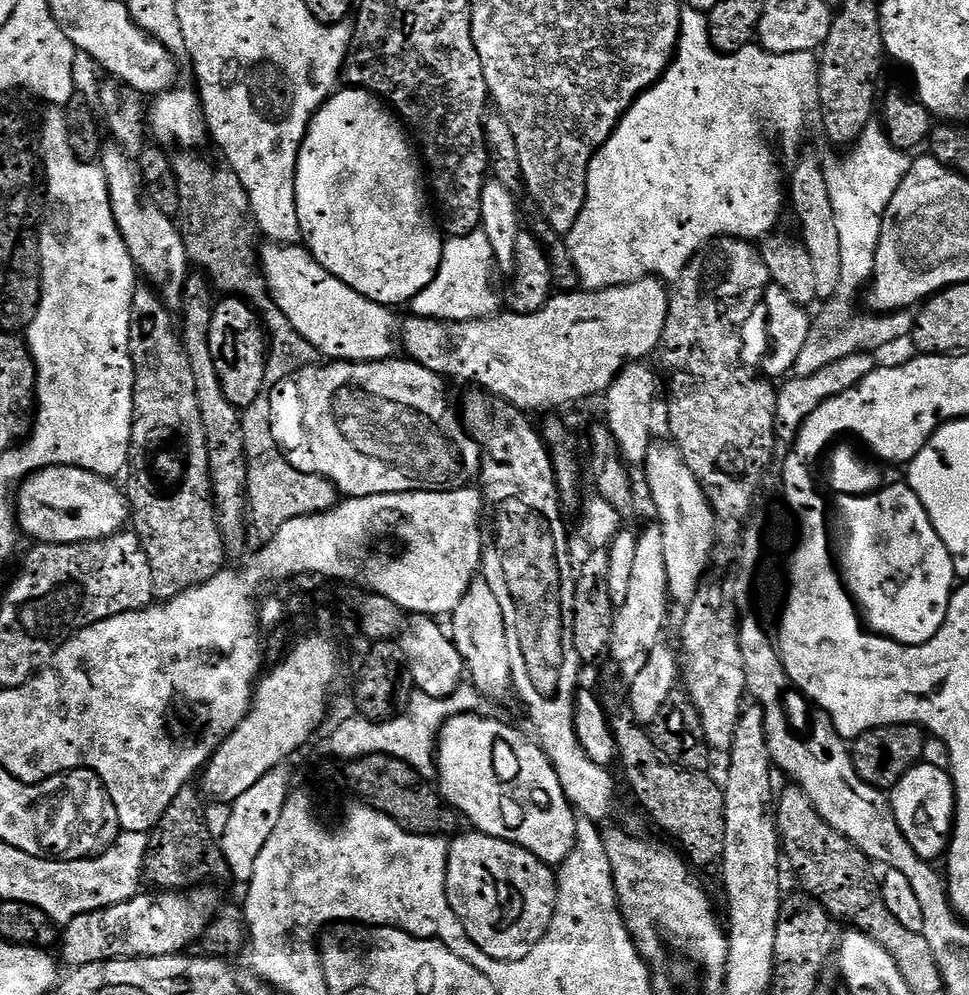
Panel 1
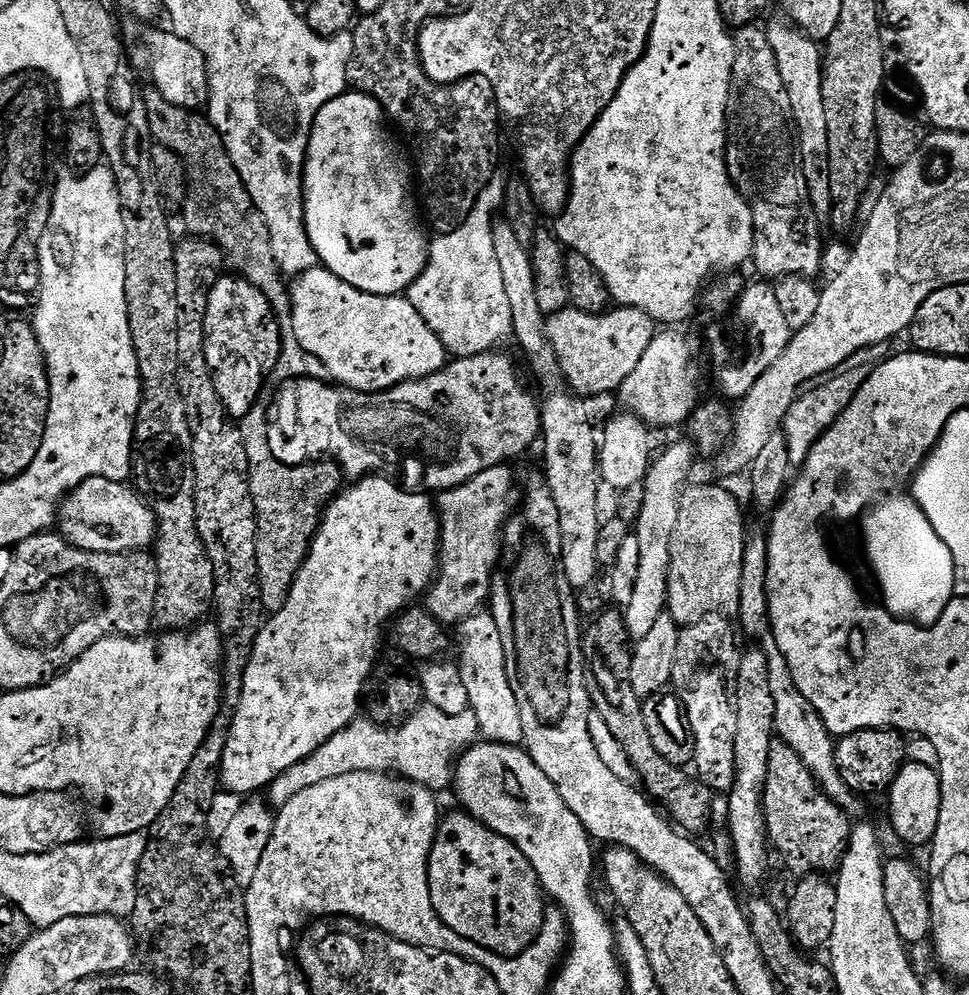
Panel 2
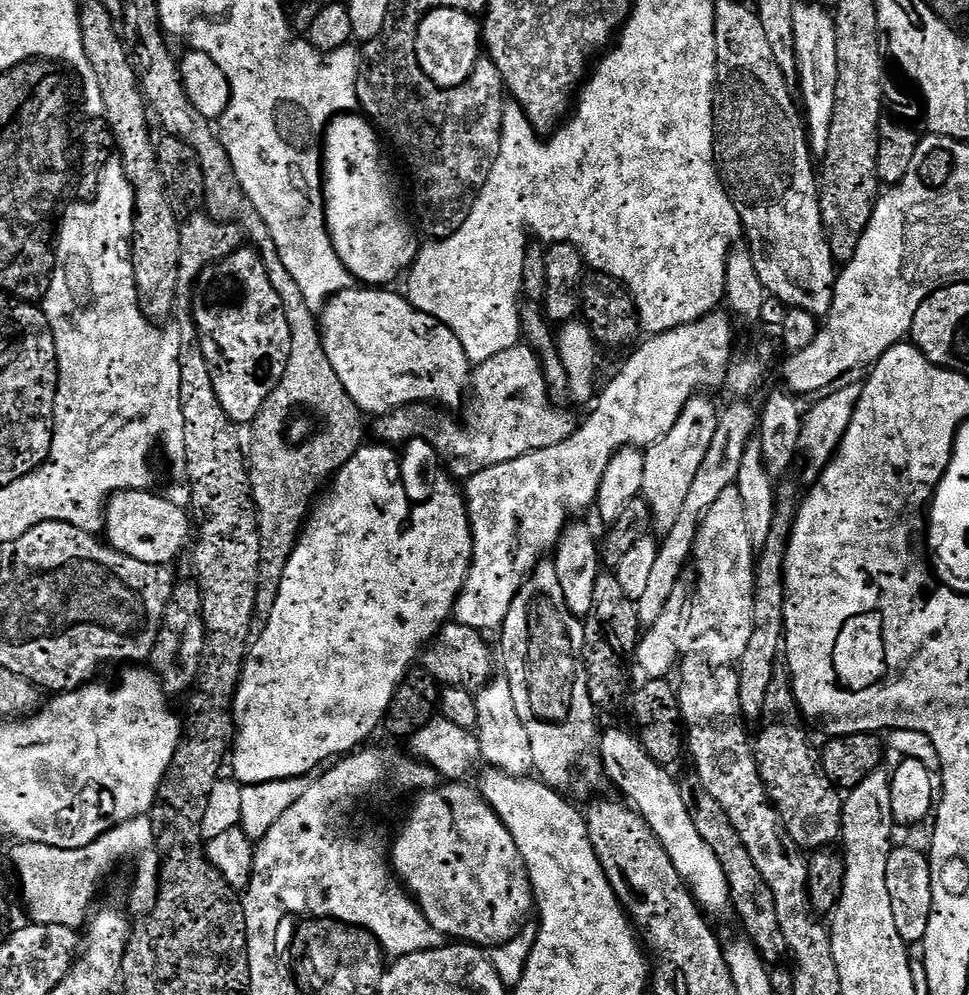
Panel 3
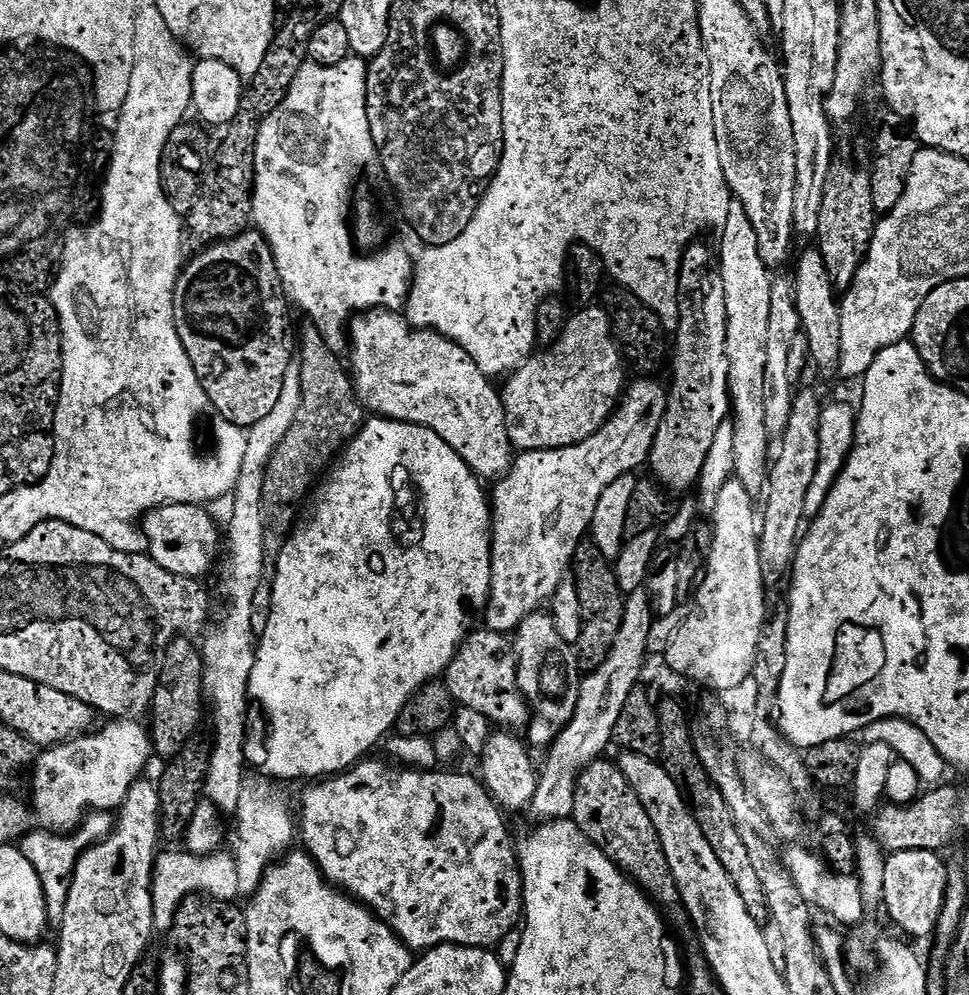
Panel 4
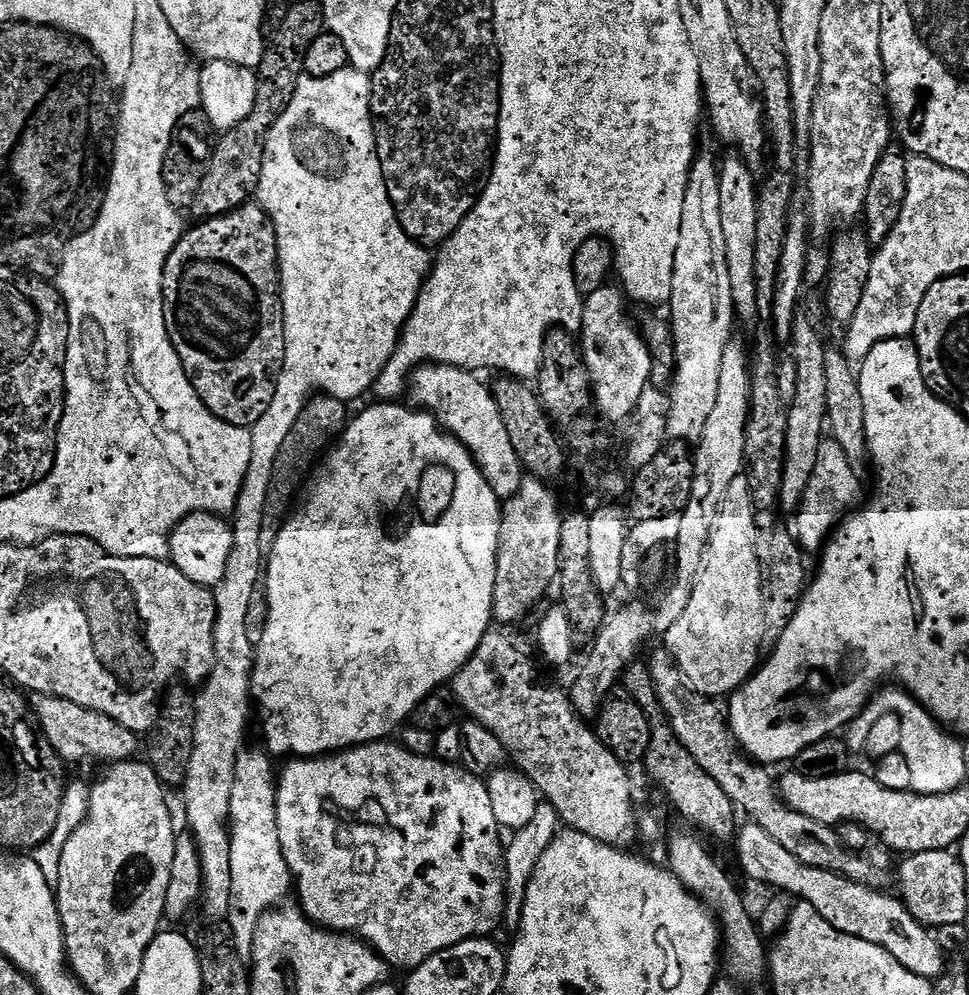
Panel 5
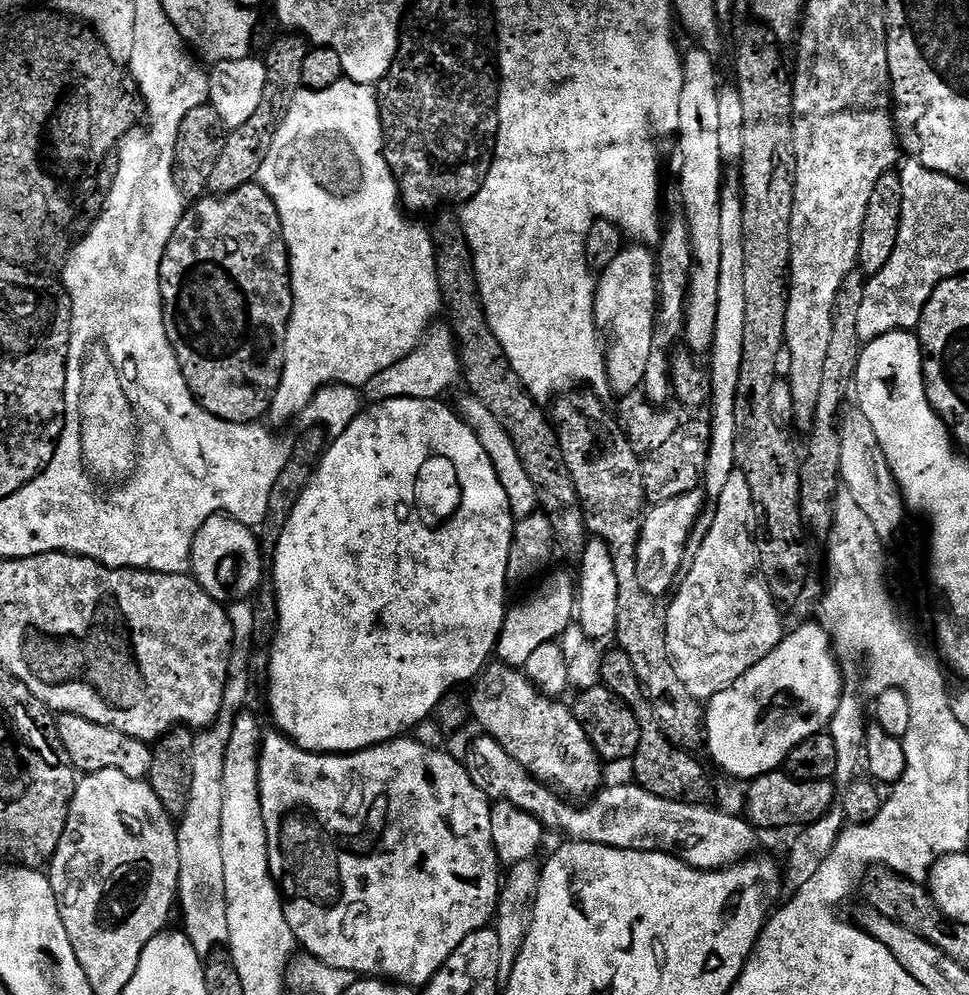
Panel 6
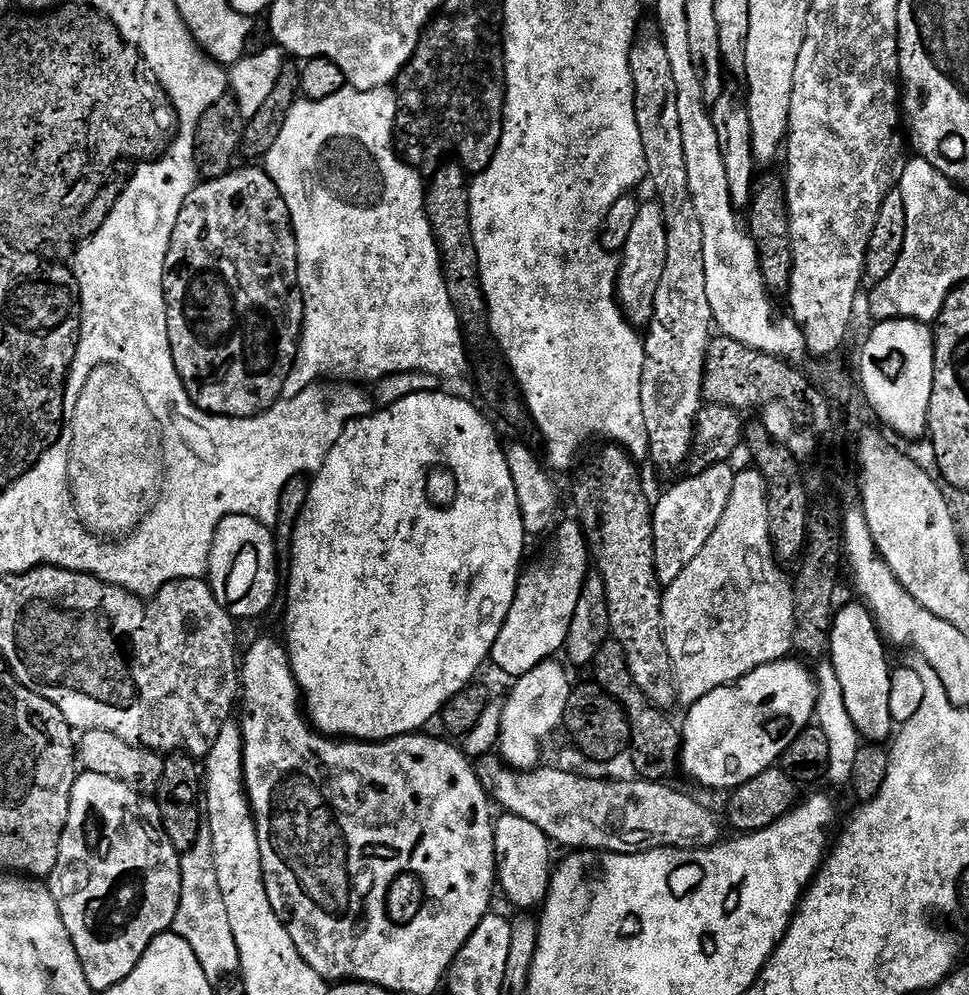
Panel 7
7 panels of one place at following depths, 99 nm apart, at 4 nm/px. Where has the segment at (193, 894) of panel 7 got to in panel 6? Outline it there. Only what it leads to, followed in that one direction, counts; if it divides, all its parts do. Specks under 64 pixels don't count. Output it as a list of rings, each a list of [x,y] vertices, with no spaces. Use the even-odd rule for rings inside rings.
[[[236,602],[228,608],[236,642],[232,654],[232,669],[228,672],[224,709],[215,724],[211,728],[203,729],[194,742],[194,786],[190,786],[188,809],[179,817],[176,829],[180,863],[178,912],[184,915],[182,931],[190,938],[194,950],[201,958],[208,958],[219,944],[221,947],[228,939],[226,870],[222,870],[224,763],[232,723],[248,700],[248,651],[252,648],[252,631],[256,628],[256,612],[250,605],[248,602]]]

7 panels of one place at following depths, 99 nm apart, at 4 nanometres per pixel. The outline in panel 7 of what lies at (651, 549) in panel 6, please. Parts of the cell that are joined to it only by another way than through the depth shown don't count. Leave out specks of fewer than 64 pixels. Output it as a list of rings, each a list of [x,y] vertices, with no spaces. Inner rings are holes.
[[[727,463],[713,464],[704,472],[685,475],[685,480],[680,480],[657,504],[652,508],[652,568],[656,572],[656,583],[667,586],[698,558],[698,550],[706,546],[710,534],[714,532],[722,514],[726,508],[726,502],[730,500],[730,490],[734,484],[736,472],[728,469]]]

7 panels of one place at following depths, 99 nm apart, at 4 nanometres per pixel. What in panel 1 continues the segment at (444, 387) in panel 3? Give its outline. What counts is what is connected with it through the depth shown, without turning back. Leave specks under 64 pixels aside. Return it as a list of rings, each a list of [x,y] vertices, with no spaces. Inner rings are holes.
[[[265,243],[259,249],[258,263],[262,269],[264,281],[267,284],[268,292],[278,310],[286,314],[290,326],[310,346],[316,348],[321,357],[327,358],[332,362],[351,362],[353,364],[369,364],[375,360],[391,360],[398,352],[398,320],[391,307],[383,304],[375,304],[373,300],[367,300],[362,294],[358,294],[346,282],[334,278],[320,263],[315,260],[312,253],[304,246],[289,246],[286,244]]]

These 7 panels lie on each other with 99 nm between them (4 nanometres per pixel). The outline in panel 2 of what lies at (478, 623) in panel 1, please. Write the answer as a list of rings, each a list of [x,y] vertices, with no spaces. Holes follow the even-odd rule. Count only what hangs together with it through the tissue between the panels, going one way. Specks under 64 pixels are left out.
[[[487,611],[466,618],[458,625],[460,632],[460,660],[458,667],[466,686],[468,706],[478,718],[479,735],[494,744],[523,745],[522,710],[518,710],[518,698],[510,686],[506,674],[506,650],[502,650],[502,634]]]

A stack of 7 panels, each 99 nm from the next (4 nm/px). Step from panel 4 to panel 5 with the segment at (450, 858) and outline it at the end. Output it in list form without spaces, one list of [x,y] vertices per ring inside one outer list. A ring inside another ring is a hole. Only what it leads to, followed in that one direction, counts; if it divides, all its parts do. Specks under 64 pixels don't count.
[[[373,742],[370,744],[362,744],[355,748],[341,750],[335,754],[327,756],[318,756],[315,758],[292,758],[287,761],[288,764],[284,769],[279,769],[278,779],[276,782],[276,813],[278,814],[278,838],[282,842],[282,854],[286,858],[288,868],[292,872],[295,891],[300,891],[299,907],[305,916],[312,921],[313,924],[341,934],[355,934],[359,939],[363,940],[368,947],[384,959],[384,963],[393,969],[404,968],[403,970],[411,970],[416,968],[422,962],[426,962],[426,958],[430,958],[434,954],[438,954],[442,950],[446,950],[450,946],[460,944],[464,940],[474,940],[477,938],[488,938],[493,935],[492,931],[497,927],[501,927],[504,918],[504,850],[505,841],[500,841],[502,829],[498,818],[494,818],[494,806],[490,806],[490,794],[488,793],[488,785],[477,773],[469,772],[467,767],[461,766],[459,763],[448,763],[444,760],[437,759],[435,755],[429,754],[420,756],[416,752],[410,751],[399,742]]]

